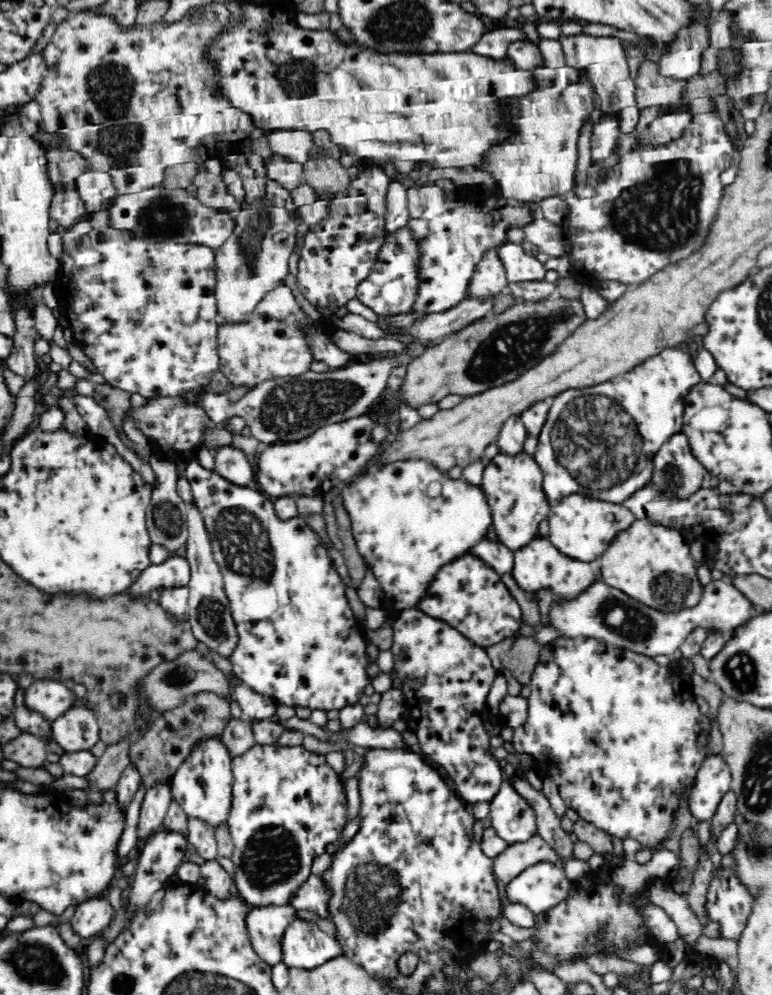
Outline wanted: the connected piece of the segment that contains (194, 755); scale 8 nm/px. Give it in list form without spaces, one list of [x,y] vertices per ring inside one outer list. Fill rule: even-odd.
[[[218,736],[208,740],[198,740],[192,746],[188,758],[179,764],[170,777],[173,800],[182,807],[189,818],[202,818],[213,824],[214,828],[222,822],[227,822],[234,782],[233,758],[225,742]]]

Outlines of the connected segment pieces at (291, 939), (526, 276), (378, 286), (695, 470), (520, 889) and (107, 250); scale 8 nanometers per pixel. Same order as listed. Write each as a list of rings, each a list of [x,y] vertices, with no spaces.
[[[300,918],[291,922],[281,940],[282,963],[289,968],[312,970],[330,958],[342,956],[339,944],[322,932],[314,921]]]
[[[506,241],[497,248],[498,260],[502,262],[509,283],[544,280],[544,258],[526,254],[521,244]]]
[[[404,228],[396,237],[387,236],[380,250],[380,261],[374,266],[370,276],[358,284],[357,298],[364,306],[372,308],[378,316],[392,318],[400,314],[410,314],[418,283],[416,241],[410,237],[408,228]]]
[[[683,432],[673,434],[651,458],[652,480],[647,486],[664,492],[666,498],[688,500],[702,488],[707,470],[698,462]]]
[[[542,861],[526,867],[503,887],[506,903],[521,904],[537,915],[565,898],[569,881],[562,867]]]
[[[106,228],[102,231],[90,230],[89,234],[82,236],[80,246],[72,252],[62,252],[60,268],[53,282],[53,290],[58,306],[57,312],[68,322],[72,330],[73,341],[82,352],[92,360],[98,374],[102,374],[107,382],[122,390],[139,393],[144,397],[157,397],[160,395],[177,395],[188,389],[208,387],[212,373],[219,370],[219,354],[217,342],[218,307],[216,306],[215,286],[216,279],[215,253],[211,248],[200,245],[179,244],[167,240],[154,242],[142,238],[134,239],[126,231]]]

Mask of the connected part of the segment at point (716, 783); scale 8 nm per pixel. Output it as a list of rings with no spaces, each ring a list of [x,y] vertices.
[[[710,755],[696,774],[689,809],[698,822],[708,822],[724,794],[731,790],[732,773],[720,755]]]

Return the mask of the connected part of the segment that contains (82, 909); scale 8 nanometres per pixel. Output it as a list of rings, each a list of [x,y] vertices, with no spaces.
[[[105,896],[81,902],[70,919],[72,930],[80,938],[100,935],[112,920],[114,909]]]

